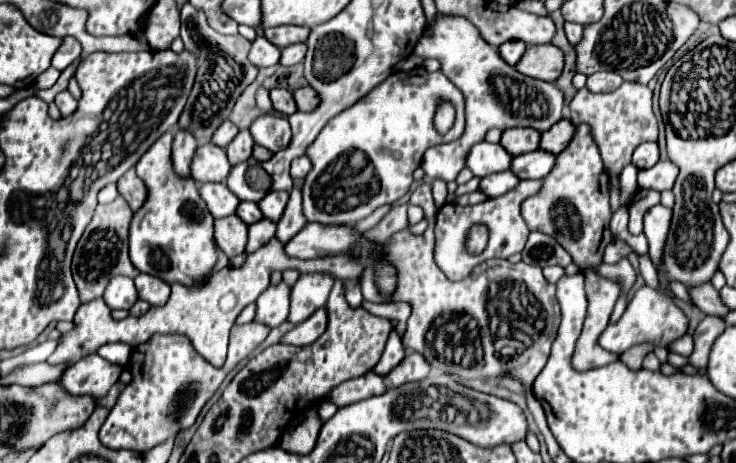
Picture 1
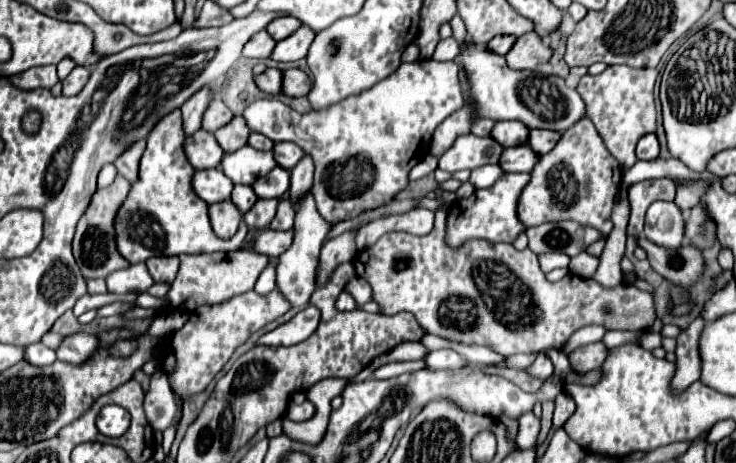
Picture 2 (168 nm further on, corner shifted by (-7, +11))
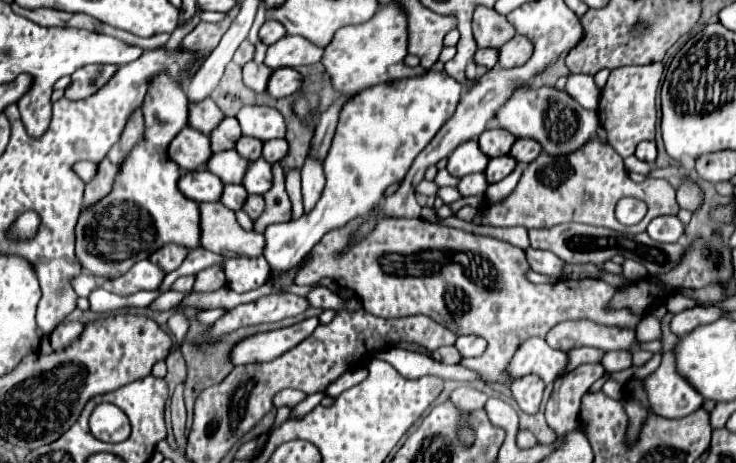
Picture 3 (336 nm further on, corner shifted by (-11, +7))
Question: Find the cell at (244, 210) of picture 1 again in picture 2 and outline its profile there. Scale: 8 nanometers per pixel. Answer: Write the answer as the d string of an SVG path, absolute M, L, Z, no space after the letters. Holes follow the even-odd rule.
M235 185L233 193L231 193L231 201L241 213L247 213L247 209L251 209L251 205L257 201L257 197L249 185Z

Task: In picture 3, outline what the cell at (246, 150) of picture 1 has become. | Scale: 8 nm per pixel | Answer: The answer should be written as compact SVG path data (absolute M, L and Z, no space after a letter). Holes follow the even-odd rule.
M225 117L215 127L215 131L209 135L213 153L221 153L221 151L227 151L227 149L235 149L235 141L239 141L239 137L241 137L239 121L235 117Z

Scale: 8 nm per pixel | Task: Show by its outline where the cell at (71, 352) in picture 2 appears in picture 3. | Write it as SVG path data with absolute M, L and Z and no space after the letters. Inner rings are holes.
M65 321L61 325L57 325L57 329L51 333L51 347L55 351L63 351L67 349L67 345L71 345L75 339L79 339L83 333L83 325L79 321L71 323L71 321Z

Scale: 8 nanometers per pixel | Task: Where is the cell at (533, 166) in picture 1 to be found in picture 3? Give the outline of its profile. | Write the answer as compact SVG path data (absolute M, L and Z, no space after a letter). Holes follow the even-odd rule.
M503 155L503 157L491 159L489 165L487 165L487 169L485 169L487 181L489 183L497 183L497 181L505 179L515 169L515 165L517 165L517 161L511 155Z

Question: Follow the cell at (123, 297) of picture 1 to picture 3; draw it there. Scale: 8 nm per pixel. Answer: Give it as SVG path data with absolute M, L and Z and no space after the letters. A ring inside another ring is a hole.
M149 259L135 263L125 275L117 279L107 279L103 283L105 291L117 293L117 295L131 295L137 291L157 291L165 273L153 265Z

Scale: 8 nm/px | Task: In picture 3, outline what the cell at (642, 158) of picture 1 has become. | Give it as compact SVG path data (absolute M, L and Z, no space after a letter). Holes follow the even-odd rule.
M643 141L643 143L637 147L635 155L637 155L641 161L653 163L653 161L655 161L655 157L657 157L657 147L655 147L655 141Z

